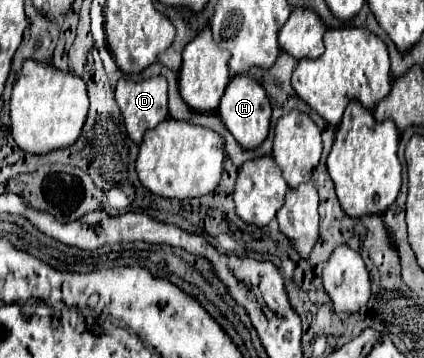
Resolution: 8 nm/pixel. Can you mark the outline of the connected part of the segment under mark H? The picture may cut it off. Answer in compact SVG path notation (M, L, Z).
M242 73L230 79L230 85L226 87L226 93L222 95L218 115L222 123L228 127L228 131L234 135L234 139L244 149L256 149L268 135L272 105L270 105L270 99L266 97L266 91L248 73Z

